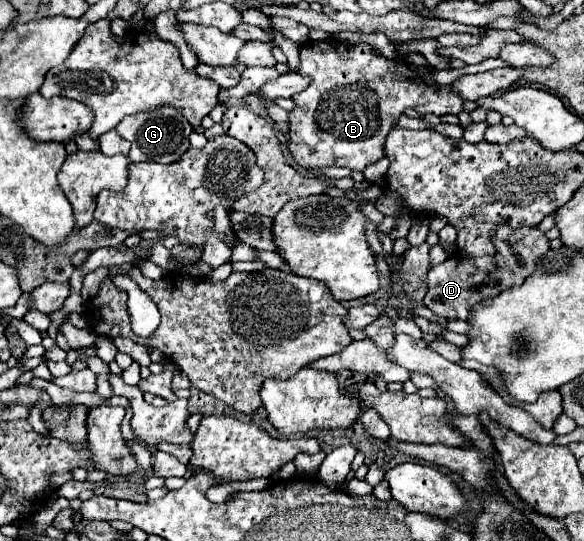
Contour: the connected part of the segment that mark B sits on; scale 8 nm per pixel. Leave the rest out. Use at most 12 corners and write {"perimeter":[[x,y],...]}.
{"perimeter":[[367,43],[301,47],[287,149],[365,171],[407,107],[463,99]]}

